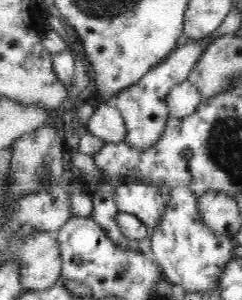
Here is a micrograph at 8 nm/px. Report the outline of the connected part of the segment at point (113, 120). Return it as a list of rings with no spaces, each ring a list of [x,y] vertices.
[[[98,103],[88,119],[87,131],[105,143],[122,143],[128,140],[122,113],[112,103]]]

